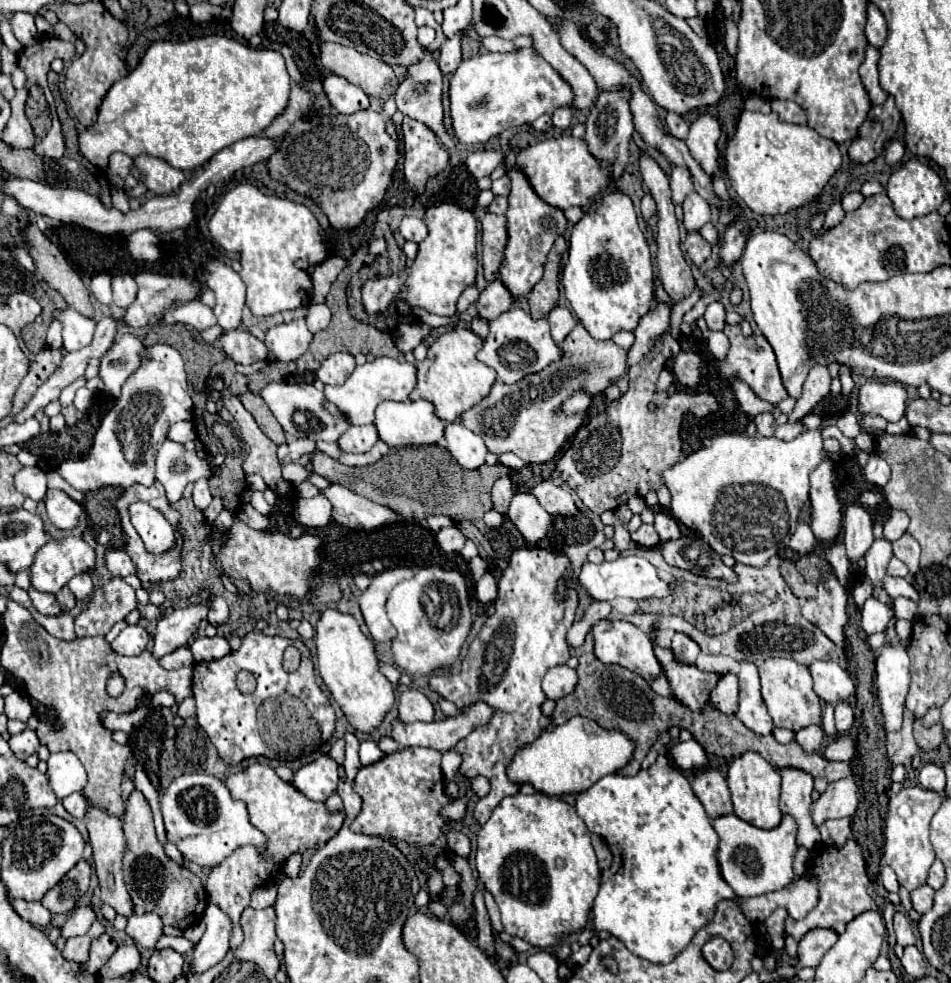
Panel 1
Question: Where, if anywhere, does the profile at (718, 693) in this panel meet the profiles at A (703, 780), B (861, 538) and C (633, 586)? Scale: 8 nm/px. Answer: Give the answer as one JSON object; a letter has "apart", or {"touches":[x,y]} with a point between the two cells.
{"A":"apart","B":"apart","C":"apart"}

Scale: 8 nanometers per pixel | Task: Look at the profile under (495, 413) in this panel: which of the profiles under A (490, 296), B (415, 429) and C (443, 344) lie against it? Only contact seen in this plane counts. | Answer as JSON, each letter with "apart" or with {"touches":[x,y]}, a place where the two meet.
{"A":"apart","B":"apart","C":{"touches":[477,401]}}

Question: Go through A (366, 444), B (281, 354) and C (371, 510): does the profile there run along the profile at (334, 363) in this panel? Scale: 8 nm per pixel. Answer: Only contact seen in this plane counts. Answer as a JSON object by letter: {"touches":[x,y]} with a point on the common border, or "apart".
{"A":"apart","B":"apart","C":"apart"}

